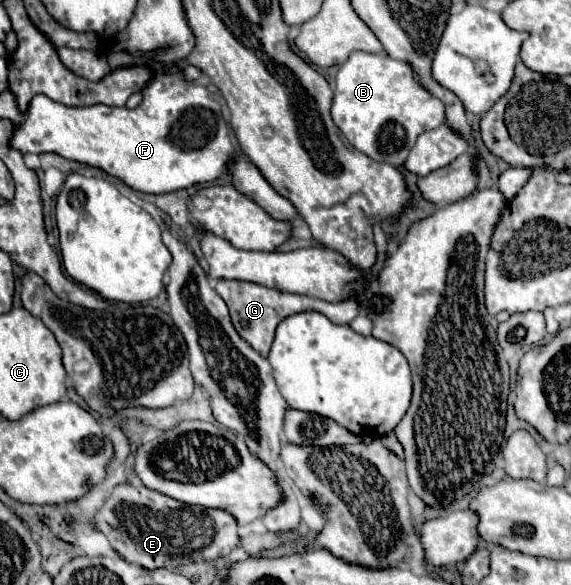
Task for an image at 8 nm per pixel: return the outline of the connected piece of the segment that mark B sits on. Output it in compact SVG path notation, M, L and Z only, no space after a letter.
M353 52L345 64L339 66L335 82L335 100L331 106L331 118L335 126L345 134L345 138L363 154L377 162L387 162L391 166L403 166L411 148L417 142L417 136L425 130L433 130L445 122L445 106L439 98L429 94L415 78L407 62L395 60L389 54L369 54Z

